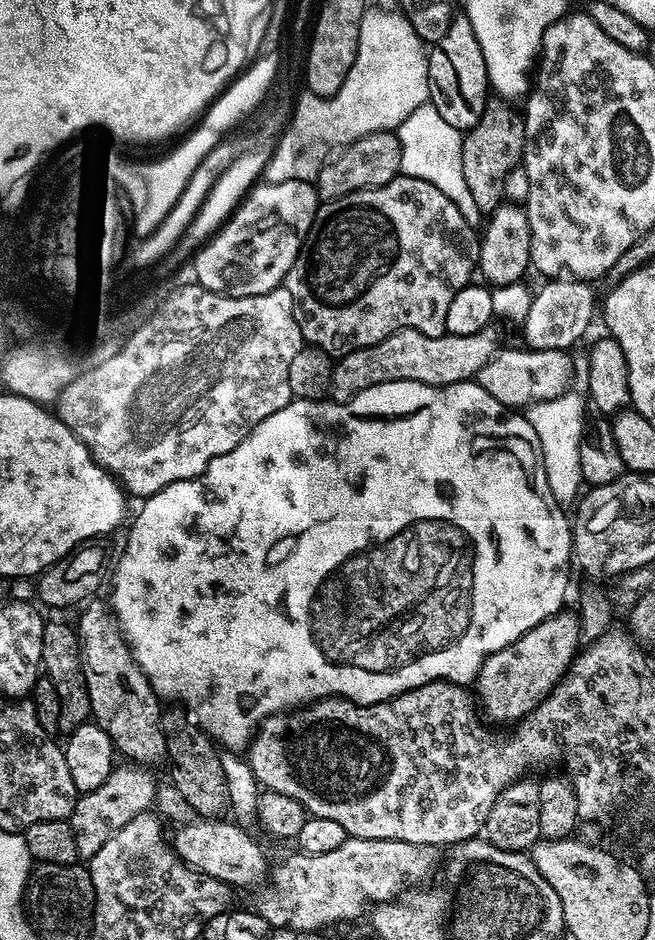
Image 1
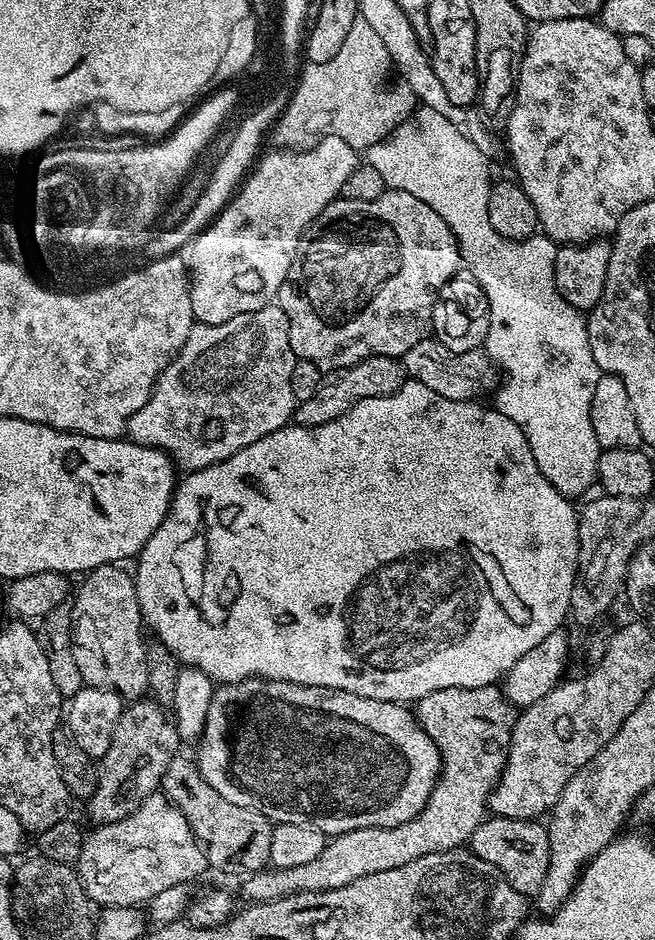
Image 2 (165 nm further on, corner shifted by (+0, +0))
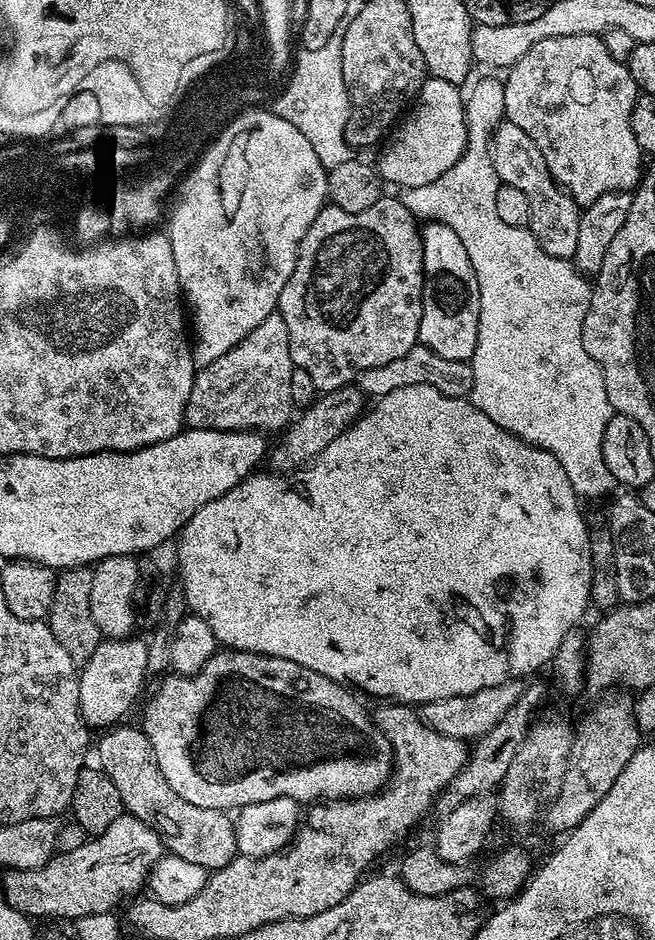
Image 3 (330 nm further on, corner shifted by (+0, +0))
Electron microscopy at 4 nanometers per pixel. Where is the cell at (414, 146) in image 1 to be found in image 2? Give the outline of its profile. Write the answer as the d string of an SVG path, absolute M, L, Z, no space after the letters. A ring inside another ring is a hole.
M423 106L417 107L411 118L397 126L389 136L374 142L367 148L366 163L374 170L378 170L378 174L382 174L382 182L388 188L402 190L406 194L414 194L414 198L422 198L422 202L426 202L426 206L430 206L430 210L434 210L434 214L441 216L446 222L446 226L450 226L450 230L460 247L460 259L466 265L468 273L478 282L478 286L482 286L490 306L490 330L486 334L482 348L502 373L502 383L494 392L494 395L496 395L494 407L502 414L506 414L506 418L510 418L510 422L514 422L522 430L522 434L530 446L530 454L534 454L534 462L538 462L538 470L542 470L544 477L564 496L577 498L576 496L582 495L591 484L595 485L598 480L596 471L598 470L598 458L602 449L594 434L594 426L590 418L590 406L594 402L594 386L598 386L598 378L602 373L598 362L594 362L594 354L590 354L588 321L585 313L574 306L570 306L560 296L560 291L556 285L556 275L554 274L554 262L556 261L558 247L556 241L549 240L543 234L531 236L528 240L507 240L502 238L502 234L498 234L498 230L494 230L494 226L490 226L488 203L490 202L490 190L494 180L493 177L488 177L489 157L484 156L482 150L478 150L478 146L474 146L474 142L470 142L470 138L466 138L466 134L462 134L462 130L458 130L458 126L454 126L454 122L446 122L446 118L442 118L442 114L438 114L438 110L430 110Z

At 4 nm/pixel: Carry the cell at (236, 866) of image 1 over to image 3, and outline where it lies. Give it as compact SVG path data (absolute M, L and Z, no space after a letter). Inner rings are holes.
M123 814L116 818L104 832L88 838L78 850L70 853L57 852L50 858L50 862L46 862L46 866L38 866L34 870L22 870L21 872L17 868L7 869L3 873L2 895L10 902L10 906L14 906L14 910L24 913L29 918L61 916L68 922L74 922L86 914L116 912L119 909L120 900L127 901L135 897L139 893L136 891L147 885L152 867L159 862L165 852L164 841L150 825L139 820L137 816Z

